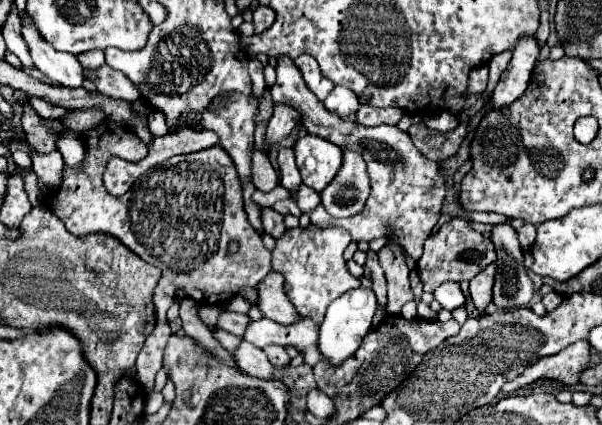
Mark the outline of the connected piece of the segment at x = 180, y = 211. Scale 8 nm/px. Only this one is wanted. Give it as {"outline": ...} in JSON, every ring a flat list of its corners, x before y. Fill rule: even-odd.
{"outline":[[109,117,81,137,85,159,79,167,63,167,61,187,49,197,47,207,65,223,67,231,75,235,109,233,143,261,161,269,161,279,153,293,157,325,147,337,135,365,137,379,149,393,153,391,155,373,163,363,165,343,172,334,166,313,177,291,185,291,185,295,199,305,219,303,227,295,237,295,243,287,255,287,271,271,271,253,263,247,261,235,255,233,247,221,237,169,219,145,199,153,175,155,139,177,125,195,113,197,103,185,107,157,117,155,133,161,133,153,147,153,145,143,129,125],[233,241,239,245,237,253,229,251,229,243]]}

